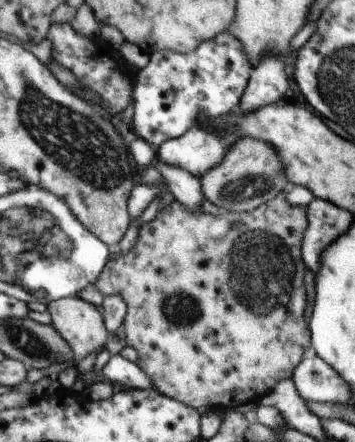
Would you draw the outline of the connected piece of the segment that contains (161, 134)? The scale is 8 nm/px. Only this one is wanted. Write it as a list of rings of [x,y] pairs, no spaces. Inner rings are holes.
[[[228,30],[205,40],[191,53],[153,52],[147,66],[137,74],[137,96],[132,96],[134,132],[158,148],[169,139],[200,127],[204,123],[201,116],[217,120],[239,113],[240,100],[255,70],[253,64],[241,41]]]

